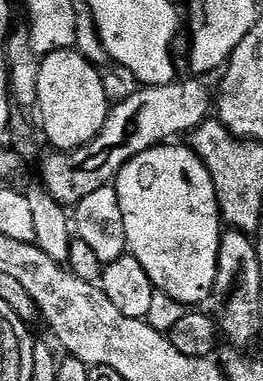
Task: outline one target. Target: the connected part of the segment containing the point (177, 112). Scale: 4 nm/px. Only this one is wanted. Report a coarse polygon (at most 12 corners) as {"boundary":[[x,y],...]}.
{"boundary":[[202,80],[139,87],[85,147],[44,156],[74,207],[213,113]]}

